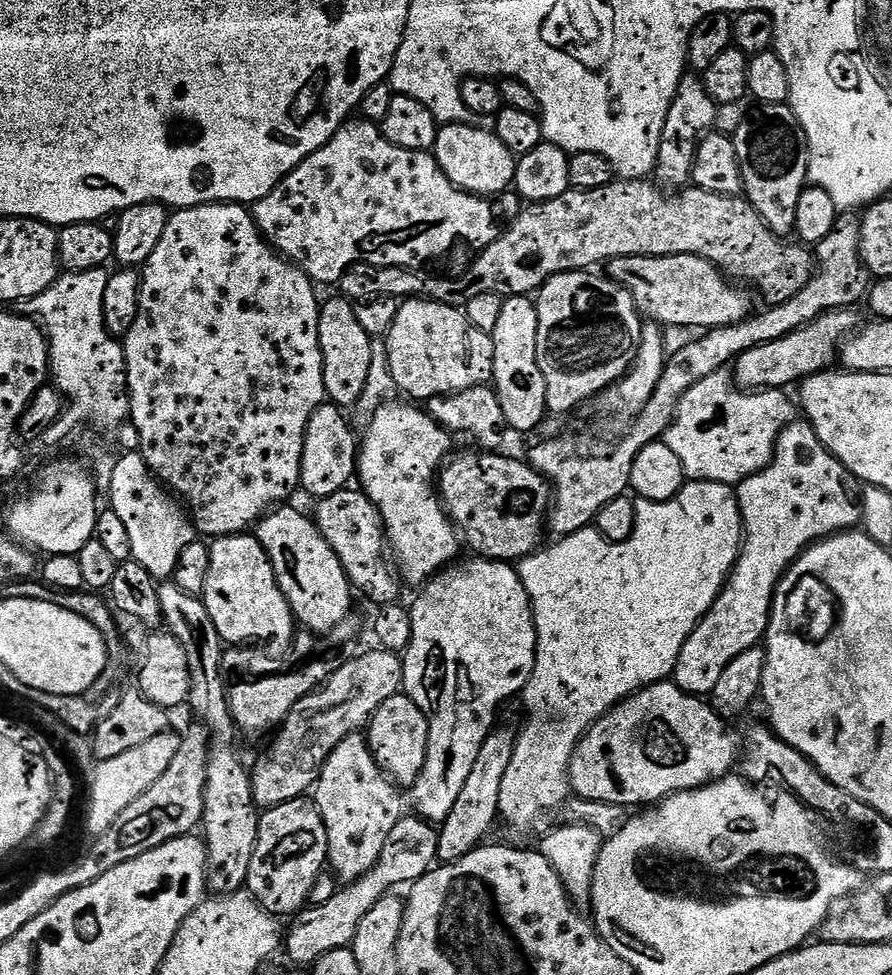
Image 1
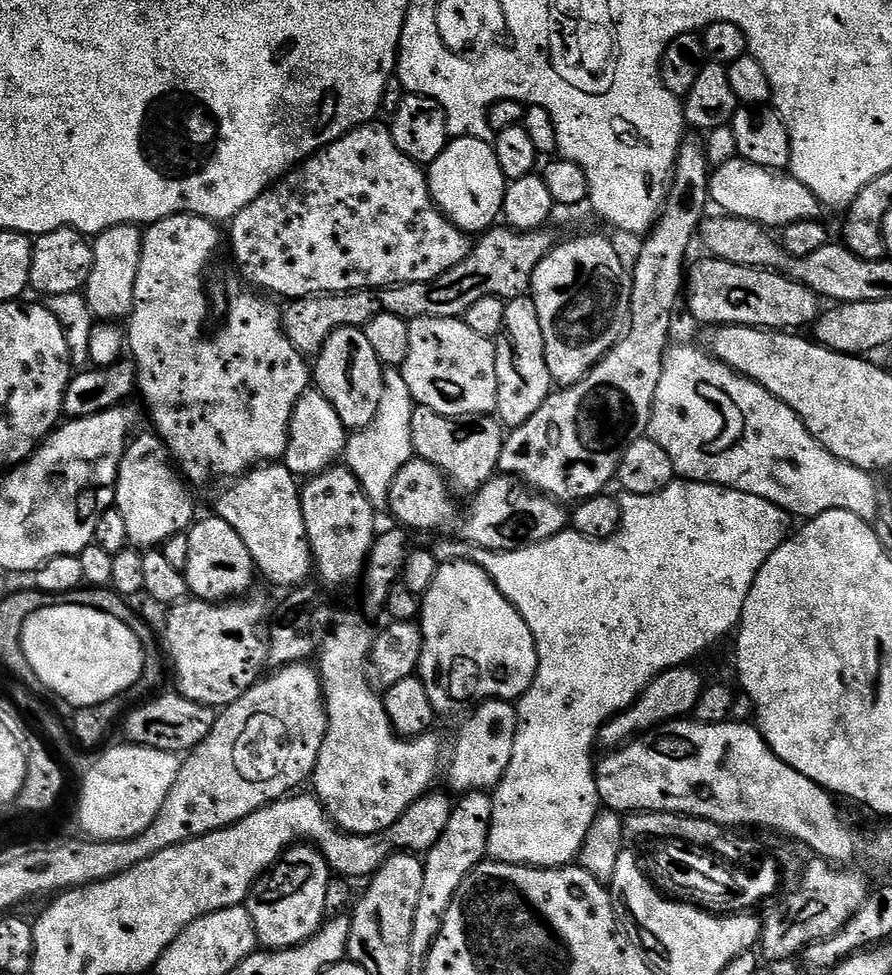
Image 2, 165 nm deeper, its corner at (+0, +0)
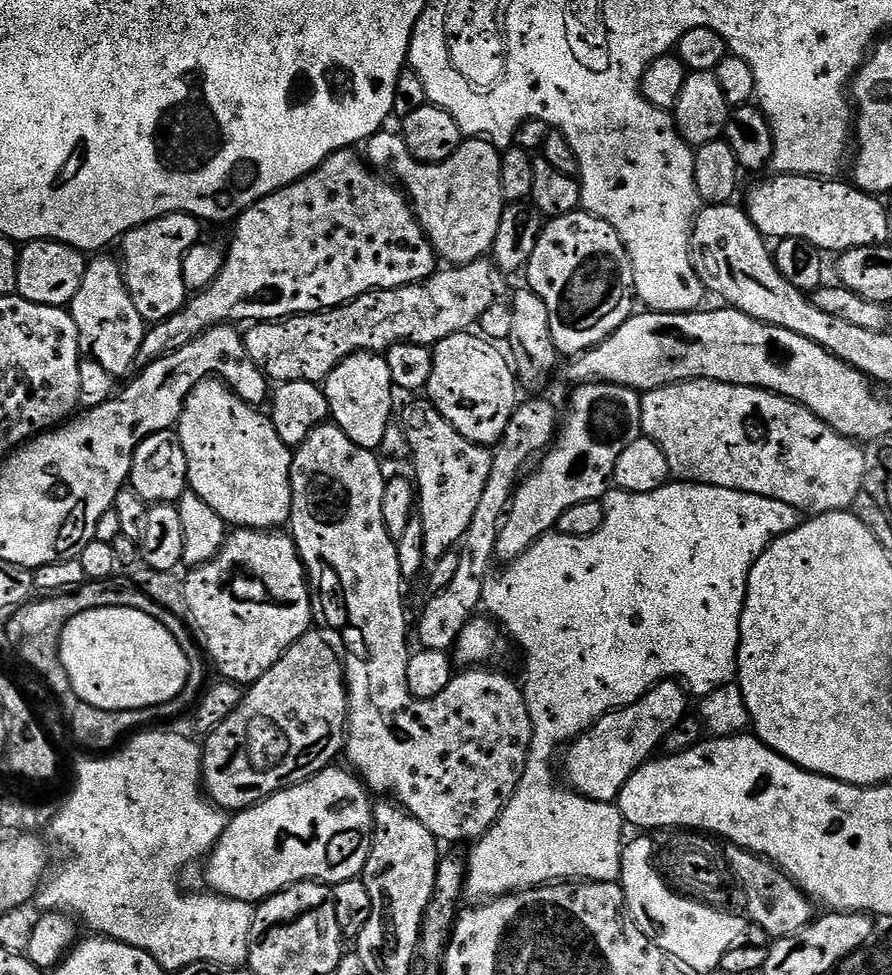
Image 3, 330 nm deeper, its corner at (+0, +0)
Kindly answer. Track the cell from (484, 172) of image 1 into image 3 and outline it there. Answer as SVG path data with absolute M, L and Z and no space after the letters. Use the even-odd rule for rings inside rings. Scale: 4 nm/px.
M381 130L373 134L366 142L366 160L369 165L377 173L387 174L403 191L406 193L413 212L416 213L416 220L422 226L424 233L428 235L428 240L432 243L432 247L436 249L436 255L441 261L447 262L449 265L455 266L457 264L469 264L475 260L487 257L492 250L492 243L498 234L498 226L502 222L502 214L506 207L506 201L502 194L502 170L500 169L500 154L501 149L495 148L493 144L483 138L468 138L461 143L460 149L450 158L446 158L441 164L421 164L419 160L415 160L410 154L410 150L406 146L403 135L397 134L396 136L389 130Z

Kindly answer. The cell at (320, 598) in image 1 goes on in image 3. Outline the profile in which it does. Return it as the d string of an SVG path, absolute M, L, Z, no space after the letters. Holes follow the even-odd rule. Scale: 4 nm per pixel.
M209 378L207 380L203 380L201 384L196 387L194 391L187 396L184 400L184 409L182 410L182 414L180 415L178 421L178 435L180 437L180 441L182 442L182 450L186 450L186 466L188 467L188 487L191 491L194 491L198 494L198 498L202 498L202 502L206 502L206 506L210 506L210 510L214 510L214 514L218 514L224 520L225 525L231 526L233 529L237 528L254 528L257 530L276 530L281 526L287 525L289 521L292 519L292 487L290 486L290 474L292 473L292 458L294 455L293 449L287 448L286 445L282 442L282 438L278 438L278 430L274 430L274 426L272 425L271 419L267 415L264 416L260 413L261 409L259 407L253 406L251 404L247 404L242 398L238 398L235 392L232 391L231 388L228 387L227 384L224 383L223 380L219 378Z

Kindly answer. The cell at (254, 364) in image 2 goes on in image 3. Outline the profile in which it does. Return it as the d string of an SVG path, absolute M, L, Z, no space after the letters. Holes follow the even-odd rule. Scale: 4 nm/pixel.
M169 211L167 215L149 224L137 223L129 227L118 244L128 293L134 306L138 306L138 314L142 314L146 322L170 318L190 296L188 287L184 285L184 258L201 239L201 221L184 212Z

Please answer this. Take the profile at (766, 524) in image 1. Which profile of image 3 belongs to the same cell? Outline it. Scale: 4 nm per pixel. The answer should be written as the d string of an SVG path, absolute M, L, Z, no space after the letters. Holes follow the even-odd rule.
M673 679L661 680L647 694L638 698L630 706L612 709L600 720L597 720L587 732L577 736L567 745L568 757L564 760L563 783L578 795L586 797L587 800L597 800L603 804L619 801L622 786L626 786L628 779L643 764L653 759L655 752L652 751L655 748L659 749L664 743L666 734L670 734L670 730L674 730L674 726L678 726L678 722L682 722L682 718L689 715L688 700L690 701L690 696L683 683Z

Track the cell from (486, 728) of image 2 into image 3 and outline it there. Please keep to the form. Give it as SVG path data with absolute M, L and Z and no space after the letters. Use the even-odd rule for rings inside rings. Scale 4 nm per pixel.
M325 422L319 424L314 430L310 430L310 434L306 438L306 442L302 442L300 447L295 449L292 458L292 473L290 474L290 486L292 487L292 519L290 521L290 535L292 540L296 543L296 548L300 551L300 561L304 563L304 571L308 574L308 583L312 590L312 614L314 617L314 624L321 633L326 634L326 639L331 648L336 649L343 665L344 665L344 682L348 686L348 730L346 733L346 757L348 756L347 763L350 765L351 771L355 772L360 777L360 783L368 789L369 793L375 794L380 798L394 798L395 803L403 806L414 818L418 818L418 822L422 822L422 826L426 826L426 830L430 830L430 834L436 836L437 841L443 842L445 845L448 844L460 844L463 840L469 840L469 842L475 842L480 839L481 836L487 834L492 828L497 818L502 814L502 810L510 802L510 798L514 794L514 790L518 786L518 782L522 778L524 773L524 767L528 761L528 751L530 750L530 742L532 741L532 723L530 722L530 710L526 706L526 698L522 691L519 683L515 684L508 676L503 676L500 672L491 672L493 669L488 666L472 666L467 670L460 670L455 673L452 677L452 681L446 686L446 690L442 690L442 694L438 694L434 698L429 700L419 700L414 698L414 694L410 694L408 689L408 683L406 682L406 666L408 665L408 657L410 655L410 647L408 648L408 636L410 640L410 620L404 617L404 592L400 587L406 584L404 575L400 572L398 566L398 550L396 549L396 541L390 538L390 534L386 530L386 522L382 522L382 494L384 493L384 485L386 483L386 475L380 469L380 460L376 457L377 453L370 448L363 448L358 446L354 442L350 442L350 438L346 438L346 434L339 428L337 424L331 422Z

